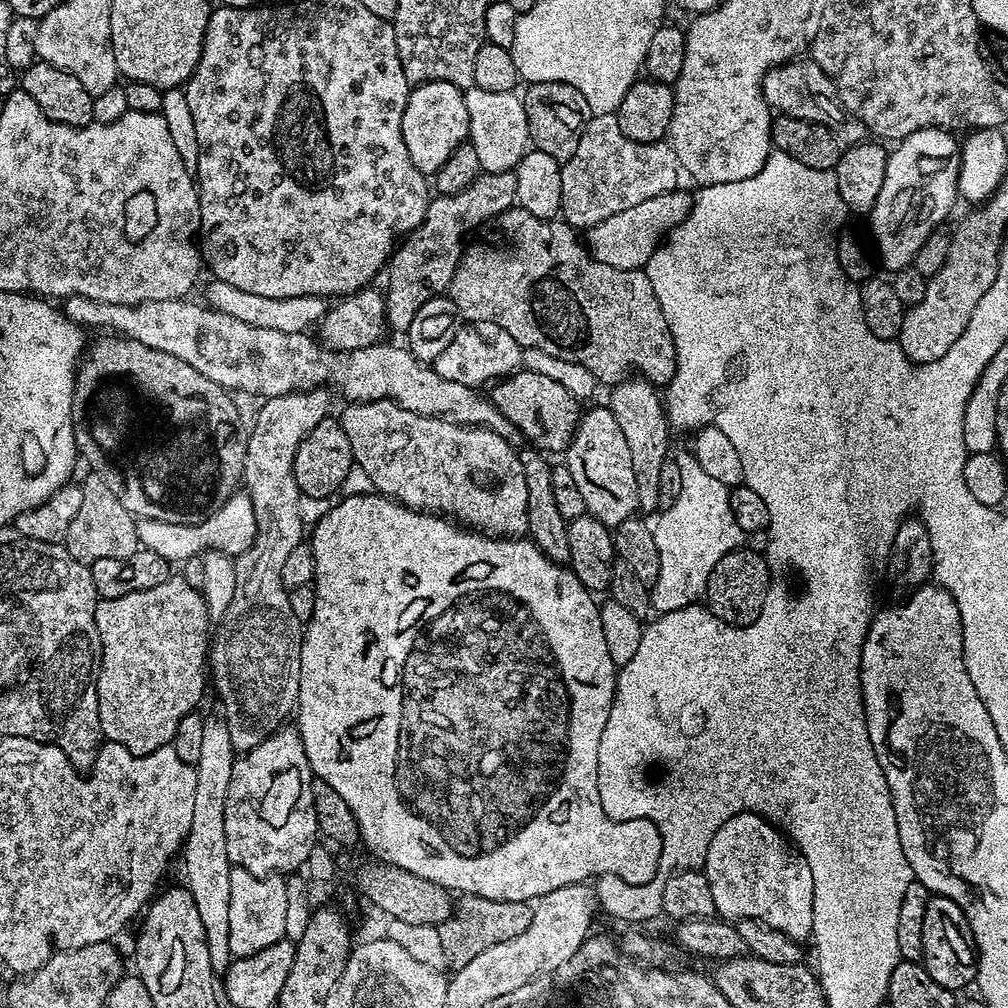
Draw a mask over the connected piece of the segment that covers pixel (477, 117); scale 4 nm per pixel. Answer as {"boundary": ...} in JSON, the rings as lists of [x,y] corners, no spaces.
{"boundary":[[[475,86],[464,92],[468,134],[474,150],[478,150],[478,162],[484,172],[510,172],[529,151],[528,123],[524,101],[515,91],[495,92]]]}

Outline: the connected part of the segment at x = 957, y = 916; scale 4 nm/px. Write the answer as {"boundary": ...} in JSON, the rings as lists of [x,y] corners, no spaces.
{"boundary":[[[943,895],[932,896],[925,903],[924,913],[922,914],[922,930],[920,931],[920,960],[922,961],[923,968],[926,970],[926,974],[938,986],[943,988],[959,990],[959,988],[966,987],[967,984],[971,985],[976,979],[976,954],[965,929],[962,927],[963,924],[964,914],[960,905],[950,902]]]}

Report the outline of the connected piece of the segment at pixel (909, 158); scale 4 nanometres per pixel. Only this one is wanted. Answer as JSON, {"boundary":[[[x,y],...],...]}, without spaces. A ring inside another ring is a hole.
{"boundary":[[[919,128],[889,151],[886,178],[874,202],[868,224],[880,255],[880,264],[888,274],[903,272],[915,261],[922,242],[958,204],[956,179],[960,173],[961,145],[946,128]]]}

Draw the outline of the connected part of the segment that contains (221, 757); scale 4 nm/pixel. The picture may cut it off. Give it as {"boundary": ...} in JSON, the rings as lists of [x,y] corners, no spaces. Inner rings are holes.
{"boundary":[[[205,719],[202,726],[202,754],[194,766],[194,818],[182,849],[182,884],[194,898],[194,906],[198,906],[198,914],[206,930],[212,974],[217,978],[223,977],[234,959],[230,950],[230,874],[234,865],[226,854],[226,798],[230,794],[230,778],[238,759],[238,752],[232,749],[232,740],[234,734],[225,720]]]}

